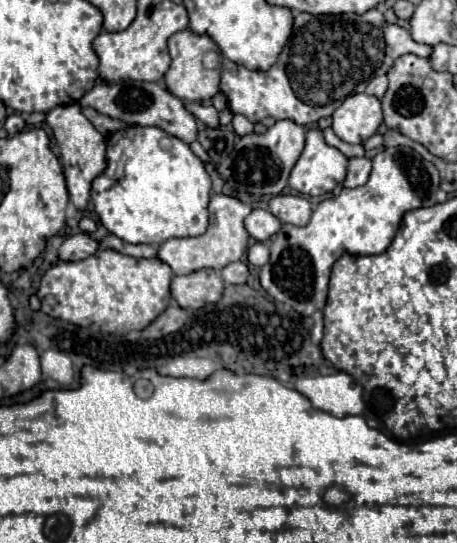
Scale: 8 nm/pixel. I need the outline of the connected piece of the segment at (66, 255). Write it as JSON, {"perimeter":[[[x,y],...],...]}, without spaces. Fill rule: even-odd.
{"perimeter":[[[81,232],[75,236],[69,236],[63,246],[59,248],[59,260],[83,260],[99,250],[99,242],[93,240],[89,234]]]}

